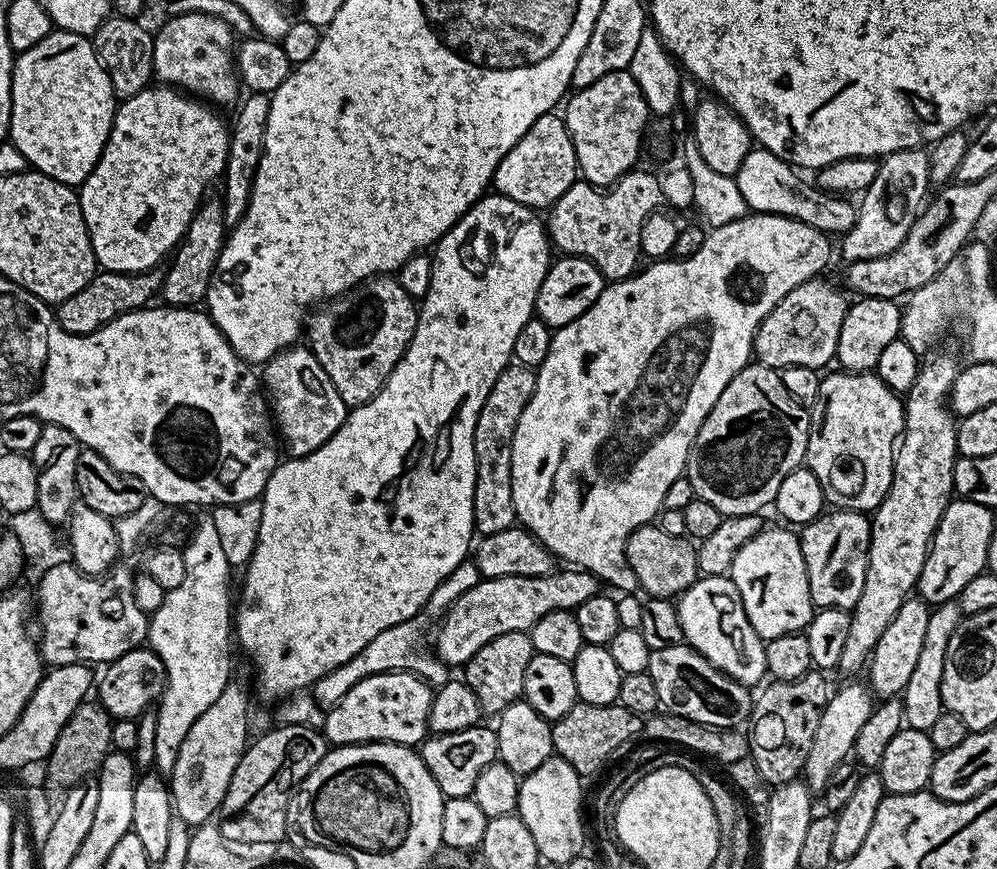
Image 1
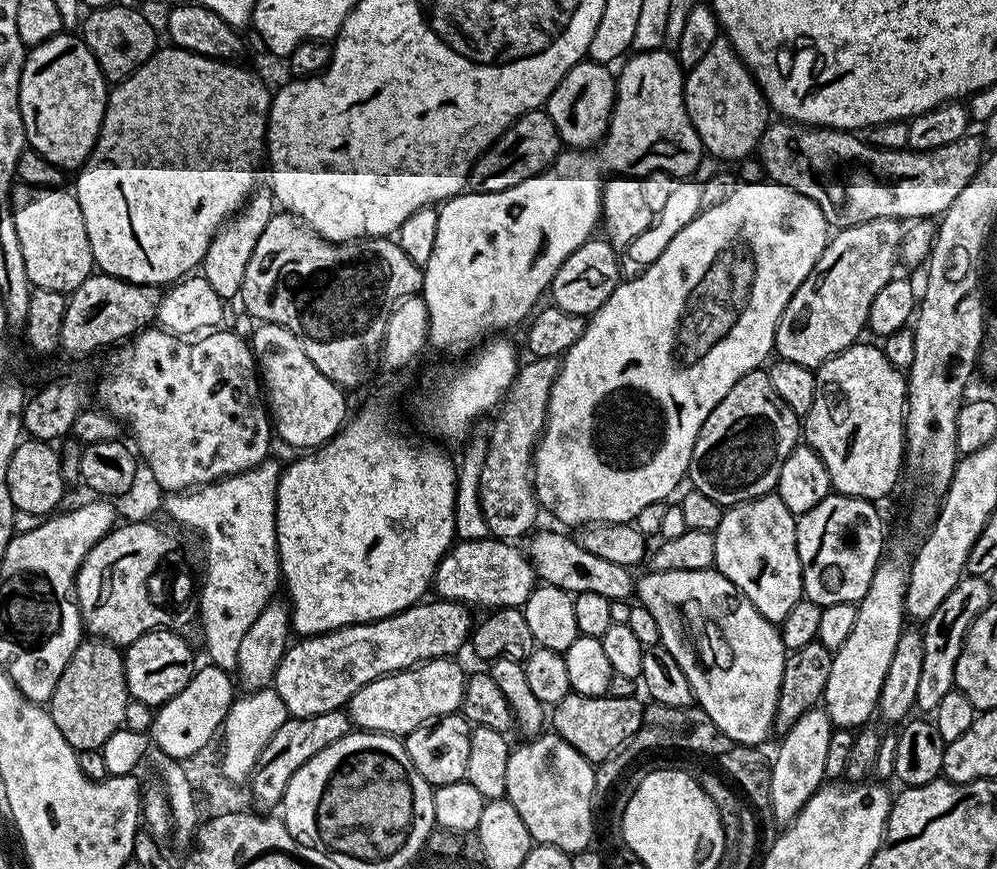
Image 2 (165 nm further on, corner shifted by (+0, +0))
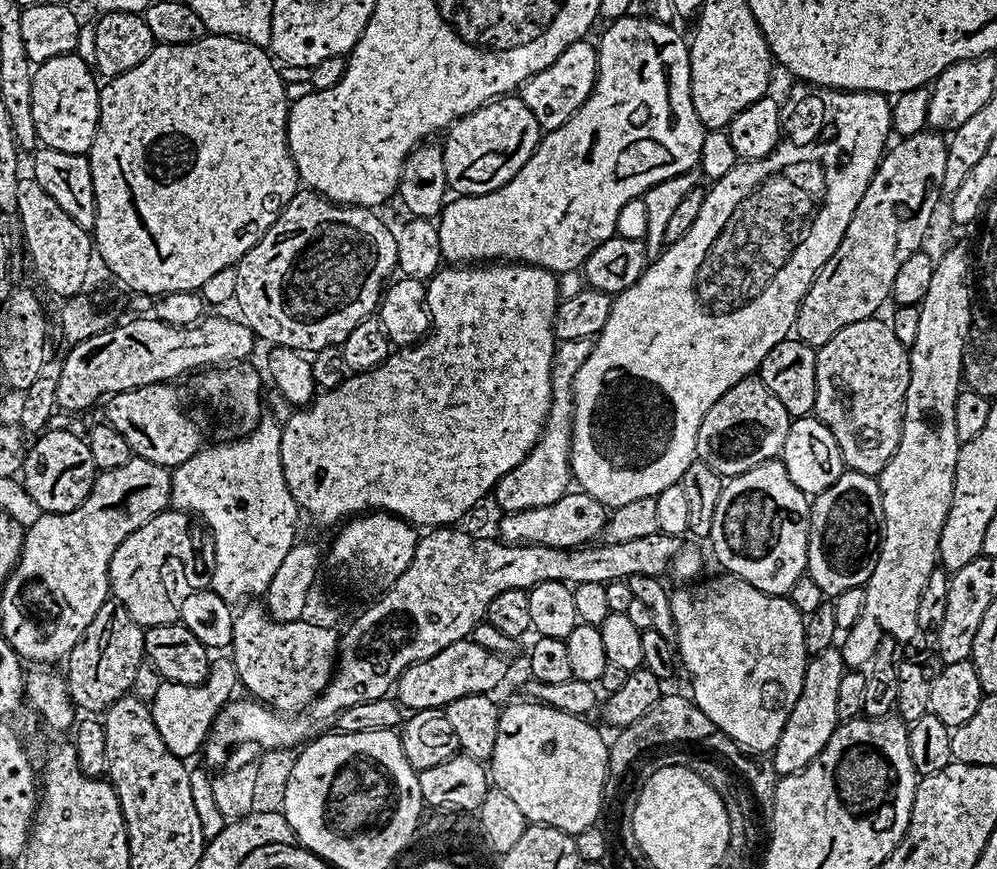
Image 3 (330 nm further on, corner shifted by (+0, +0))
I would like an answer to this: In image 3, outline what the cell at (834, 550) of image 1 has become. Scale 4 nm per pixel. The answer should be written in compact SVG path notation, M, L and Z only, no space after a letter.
M845 470L838 478L838 482L834 482L834 486L830 486L825 492L821 492L815 497L810 504L810 515L808 517L808 566L806 574L814 582L818 582L818 586L823 590L825 597L834 598L838 594L842 594L851 588L863 588L868 583L870 574L876 565L876 555L880 552L880 538L882 535L882 525L884 523L884 511L882 510L882 498L880 497L880 486L875 476L867 476L861 472Z

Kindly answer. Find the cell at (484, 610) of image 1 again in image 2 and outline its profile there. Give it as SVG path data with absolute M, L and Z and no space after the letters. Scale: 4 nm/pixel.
M432 598L427 602L412 604L406 610L395 612L393 616L369 624L347 624L345 628L323 632L321 636L305 636L297 639L284 653L276 671L274 681L276 692L281 696L289 717L292 718L317 716L343 709L350 697L358 690L362 690L362 686L387 676L390 672L404 672L407 668L415 668L425 660L455 657L456 651L463 644L465 647L469 643L470 633L474 627L474 619L472 620L468 612L471 612L469 605L462 604L459 600Z

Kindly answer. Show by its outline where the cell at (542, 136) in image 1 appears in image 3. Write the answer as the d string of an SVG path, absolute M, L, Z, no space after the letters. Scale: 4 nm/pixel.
M516 94L493 98L489 104L463 113L460 119L452 121L446 129L448 137L442 140L449 189L456 196L481 196L506 186L526 166L540 145L541 135L540 123Z

